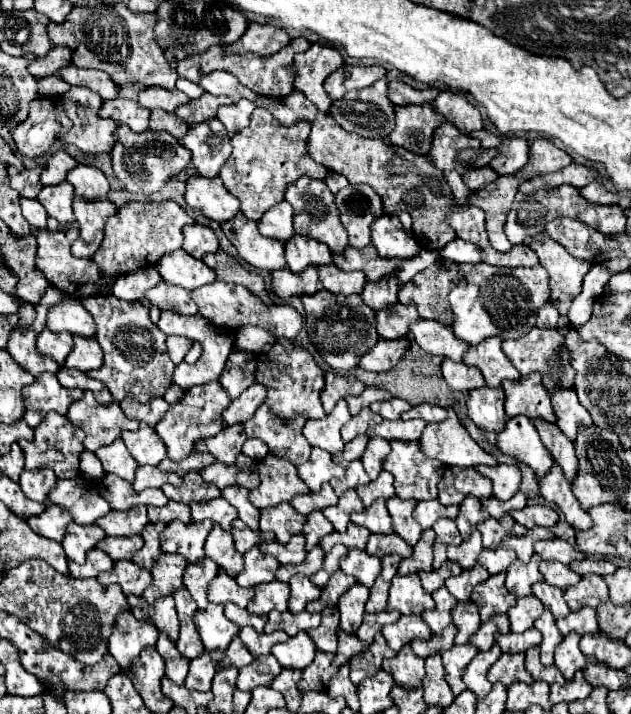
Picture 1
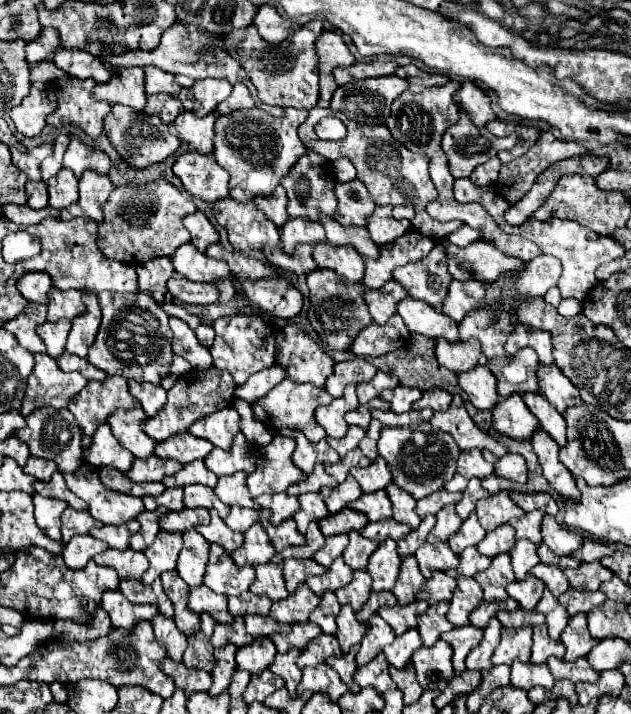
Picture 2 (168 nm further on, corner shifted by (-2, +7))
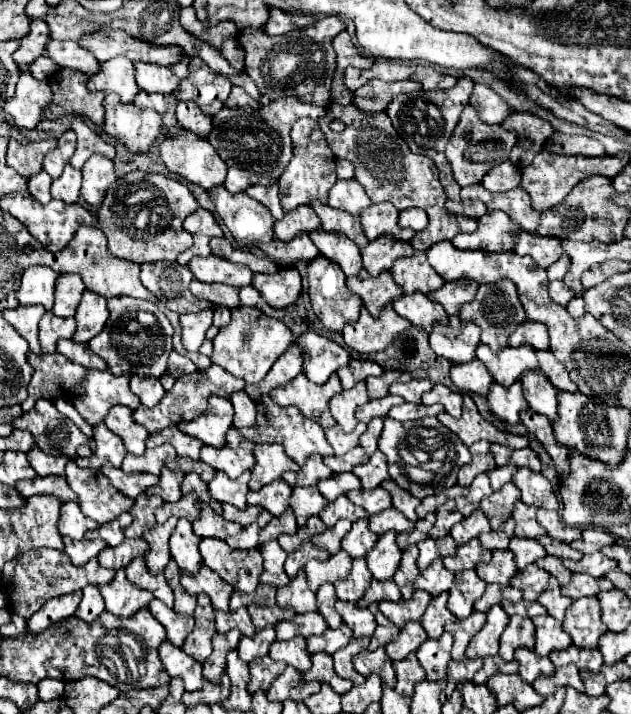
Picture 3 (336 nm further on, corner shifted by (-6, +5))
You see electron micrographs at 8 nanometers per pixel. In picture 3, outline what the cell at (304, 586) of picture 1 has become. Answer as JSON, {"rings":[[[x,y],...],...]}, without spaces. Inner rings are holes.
{"rings":[[[303,542],[303,546],[299,546],[295,552],[291,552],[285,560],[285,572],[289,578],[293,578],[297,574],[299,568],[303,568],[309,560],[327,560],[329,554],[327,550],[315,546],[313,542]]]}

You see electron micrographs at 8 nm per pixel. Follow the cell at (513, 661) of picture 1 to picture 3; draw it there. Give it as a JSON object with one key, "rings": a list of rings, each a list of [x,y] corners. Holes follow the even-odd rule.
{"rings":[[[513,616],[507,630],[503,632],[499,656],[509,662],[509,660],[513,660],[513,652],[519,646],[527,646],[527,648],[535,646],[535,626],[529,618]]]}

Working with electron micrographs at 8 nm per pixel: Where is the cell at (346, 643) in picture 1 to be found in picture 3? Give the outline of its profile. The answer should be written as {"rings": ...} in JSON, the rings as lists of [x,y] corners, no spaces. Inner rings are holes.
{"rings":[[[337,600],[335,608],[337,608],[337,612],[341,614],[343,622],[345,622],[347,626],[351,626],[355,638],[371,636],[371,634],[373,634],[373,630],[375,630],[375,618],[373,618],[373,614],[369,612],[369,608],[359,608],[359,606],[353,604],[353,602],[341,602],[341,600]]]}

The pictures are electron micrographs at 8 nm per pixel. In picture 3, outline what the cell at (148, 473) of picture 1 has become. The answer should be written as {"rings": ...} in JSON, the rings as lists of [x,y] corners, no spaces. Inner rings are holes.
{"rings":[[[163,444],[163,446],[159,446],[159,448],[145,450],[141,456],[127,454],[127,456],[123,458],[121,468],[123,468],[125,472],[151,472],[151,474],[157,474],[157,476],[159,476],[165,458],[173,458],[173,456],[177,456],[175,450],[173,450],[173,446],[171,446],[171,444]]]}

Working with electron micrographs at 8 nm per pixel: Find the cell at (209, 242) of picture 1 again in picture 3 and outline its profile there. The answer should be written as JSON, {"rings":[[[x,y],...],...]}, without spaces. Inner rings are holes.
{"rings":[[[199,208],[199,210],[195,210],[185,222],[183,222],[183,228],[195,238],[195,242],[193,242],[193,246],[189,248],[189,250],[185,250],[185,254],[181,254],[179,258],[177,258],[177,262],[181,264],[181,266],[187,266],[187,262],[191,260],[191,258],[197,258],[197,256],[209,256],[211,254],[211,248],[209,248],[209,240],[213,238],[213,236],[223,236],[223,230],[221,230],[221,226],[217,224],[217,220],[215,220],[215,216],[209,212],[209,210],[205,210],[205,208]]]}

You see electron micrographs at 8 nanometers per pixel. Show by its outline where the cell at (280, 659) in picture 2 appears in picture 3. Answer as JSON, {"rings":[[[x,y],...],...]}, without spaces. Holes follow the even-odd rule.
{"rings":[[[293,638],[289,642],[275,640],[271,644],[269,656],[273,660],[281,660],[285,664],[295,666],[299,672],[305,672],[311,666],[311,654],[307,650],[307,640],[305,638]]]}

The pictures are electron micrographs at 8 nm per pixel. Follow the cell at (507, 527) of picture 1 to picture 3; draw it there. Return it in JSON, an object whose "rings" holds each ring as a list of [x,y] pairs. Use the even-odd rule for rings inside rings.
{"rings":[[[507,482],[499,492],[493,492],[491,496],[483,498],[481,512],[489,518],[491,528],[503,524],[511,516],[517,500],[519,500],[519,488],[513,482]]]}

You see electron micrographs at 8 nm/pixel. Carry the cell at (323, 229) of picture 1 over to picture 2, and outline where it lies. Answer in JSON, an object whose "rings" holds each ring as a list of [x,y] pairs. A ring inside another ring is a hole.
{"rings":[[[307,150],[307,156],[299,158],[295,168],[291,168],[289,176],[281,180],[281,186],[287,190],[289,204],[287,204],[287,214],[291,218],[305,218],[311,222],[319,222],[321,216],[335,218],[337,212],[337,200],[335,200],[335,188],[337,180],[333,174],[333,164],[329,160],[323,160],[323,156]]]}

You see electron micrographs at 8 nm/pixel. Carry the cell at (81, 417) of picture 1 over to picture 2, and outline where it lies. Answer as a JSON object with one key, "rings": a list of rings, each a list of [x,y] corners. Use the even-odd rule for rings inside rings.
{"rings":[[[109,376],[105,382],[91,380],[69,404],[71,414],[83,434],[93,436],[95,430],[107,422],[115,410],[139,408],[139,402],[127,392],[127,380]]]}

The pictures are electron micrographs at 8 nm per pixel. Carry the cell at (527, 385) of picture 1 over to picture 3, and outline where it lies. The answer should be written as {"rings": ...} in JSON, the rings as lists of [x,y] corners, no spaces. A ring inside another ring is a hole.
{"rings":[[[479,346],[475,354],[489,370],[495,382],[503,386],[511,386],[515,380],[521,378],[525,370],[535,370],[537,364],[537,352],[533,346],[519,346],[519,348],[505,348],[501,352],[491,352],[489,346]]]}

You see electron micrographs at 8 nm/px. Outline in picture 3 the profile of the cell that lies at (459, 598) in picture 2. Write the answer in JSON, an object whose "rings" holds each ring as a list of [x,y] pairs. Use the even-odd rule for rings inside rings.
{"rings":[[[463,570],[455,574],[455,582],[449,590],[449,610],[459,618],[467,618],[473,612],[473,602],[485,592],[485,582],[477,578],[475,570]]]}

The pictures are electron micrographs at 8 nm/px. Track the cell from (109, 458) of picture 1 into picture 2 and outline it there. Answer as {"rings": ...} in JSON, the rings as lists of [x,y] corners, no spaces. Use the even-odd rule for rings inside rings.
{"rings":[[[101,424],[99,432],[95,432],[95,436],[93,436],[91,448],[85,452],[85,460],[97,468],[111,466],[121,472],[127,472],[131,468],[135,456],[129,450],[125,450],[119,444],[119,440],[115,440],[109,424]]]}

